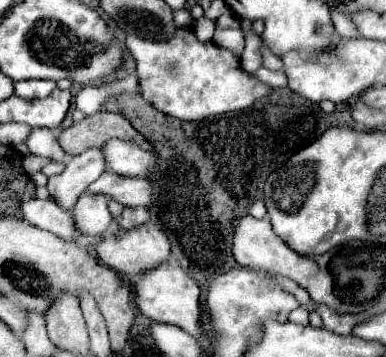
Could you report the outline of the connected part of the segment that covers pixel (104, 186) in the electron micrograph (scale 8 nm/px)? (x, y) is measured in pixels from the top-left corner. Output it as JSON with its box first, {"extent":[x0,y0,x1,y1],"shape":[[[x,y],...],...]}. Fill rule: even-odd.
{"extent":[88,171,154,207],"shape":[[[106,171],[98,181],[94,181],[88,191],[104,193],[126,207],[150,207],[154,203],[154,189],[150,179],[120,177],[110,171]]]}

